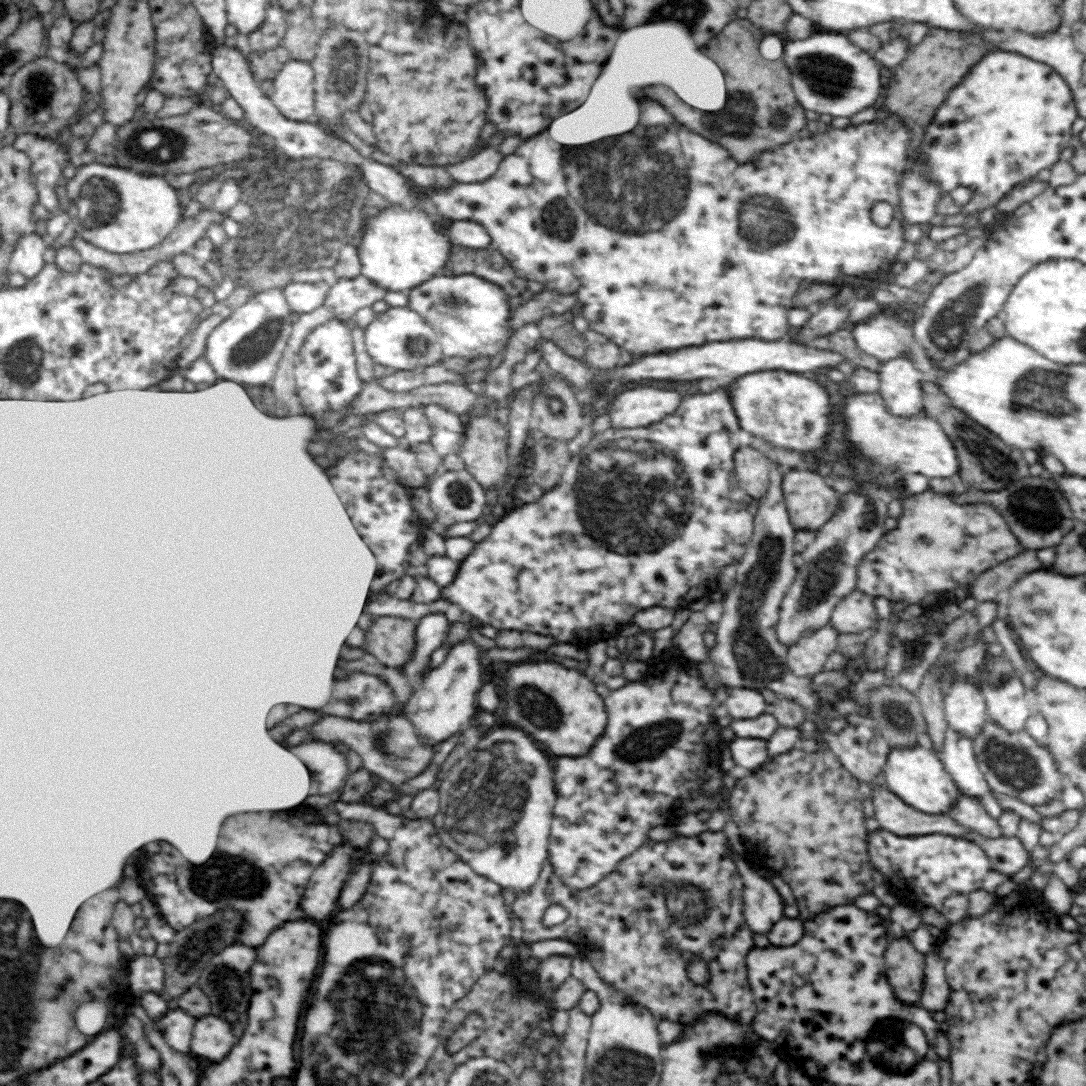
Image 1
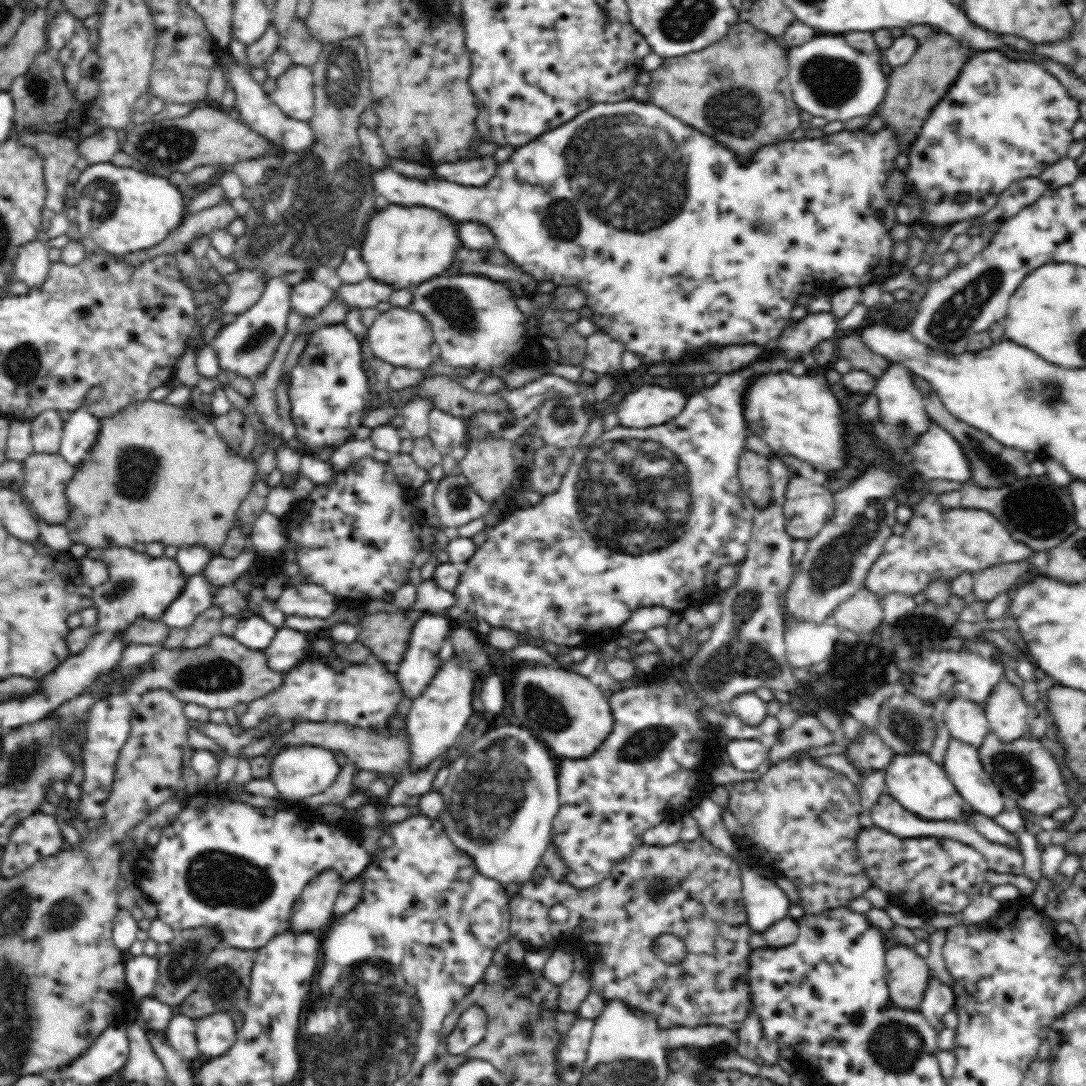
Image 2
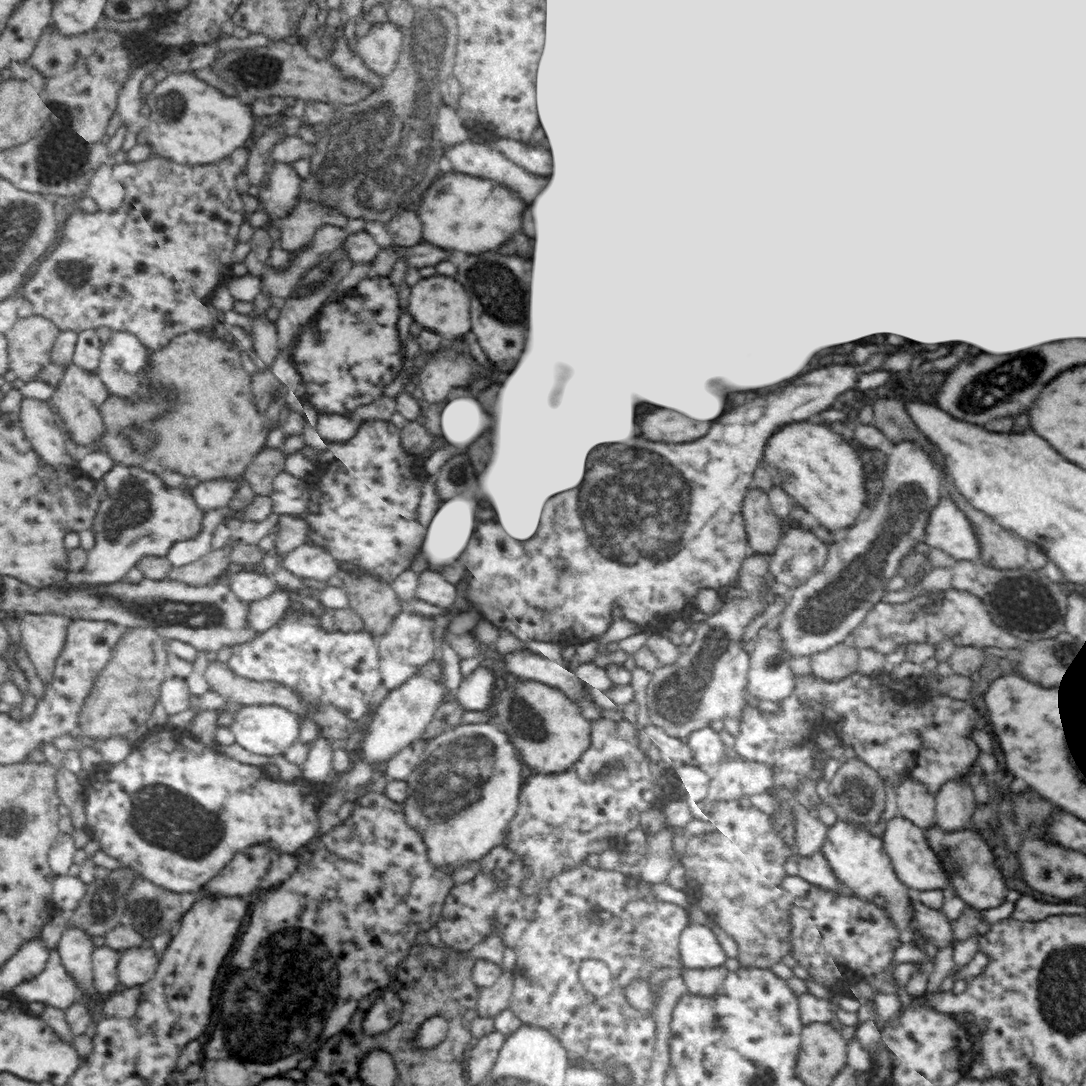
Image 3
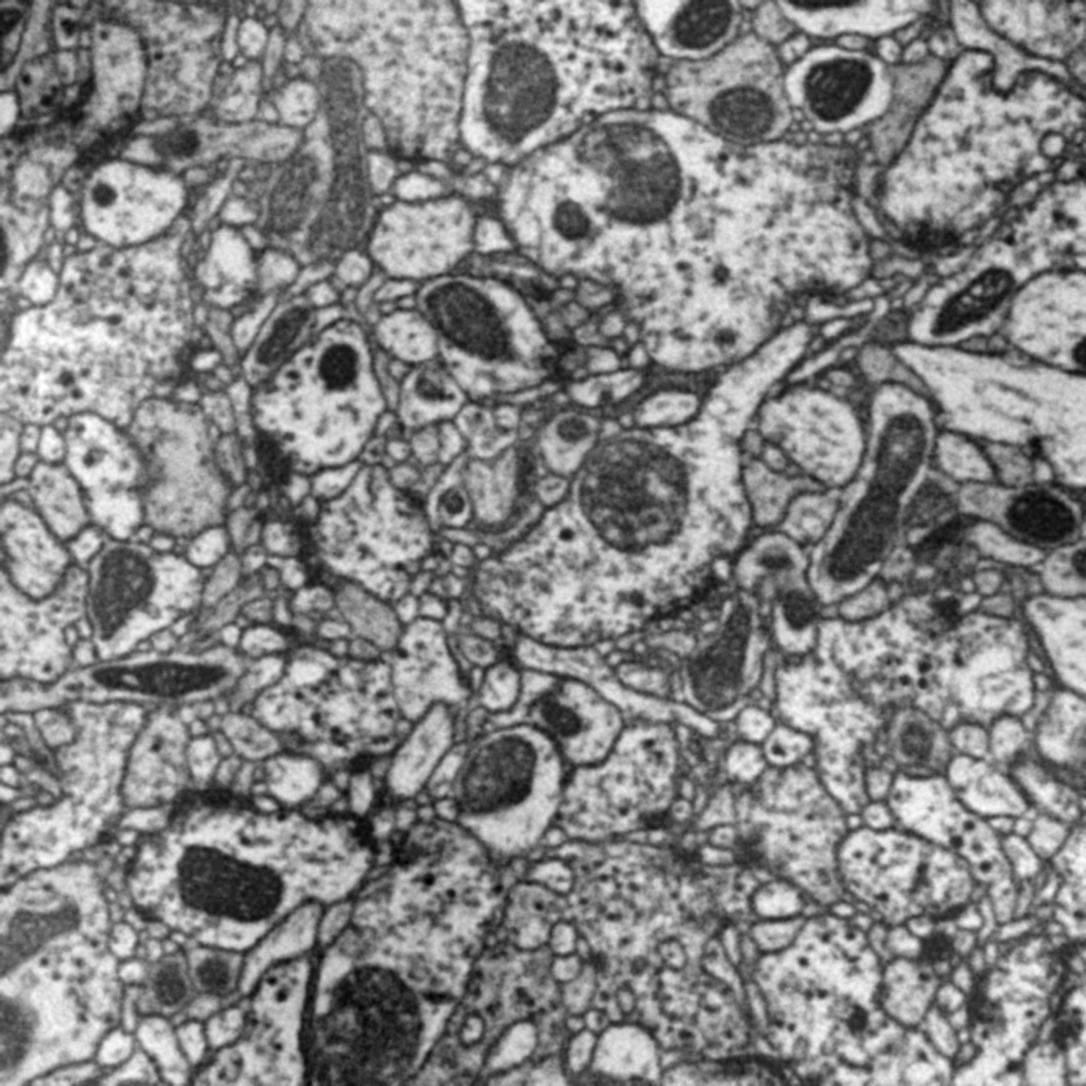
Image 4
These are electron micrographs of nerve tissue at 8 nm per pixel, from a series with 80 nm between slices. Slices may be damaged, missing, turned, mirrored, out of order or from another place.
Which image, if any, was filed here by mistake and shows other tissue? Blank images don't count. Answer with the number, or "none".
none

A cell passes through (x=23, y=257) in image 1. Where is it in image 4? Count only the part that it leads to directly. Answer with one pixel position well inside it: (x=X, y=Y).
(x=38, y=282)

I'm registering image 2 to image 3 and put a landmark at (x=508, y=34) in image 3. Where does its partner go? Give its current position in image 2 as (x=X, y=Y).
(x=417, y=58)

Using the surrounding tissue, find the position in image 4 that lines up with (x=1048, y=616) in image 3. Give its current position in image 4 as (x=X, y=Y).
(x=1062, y=521)

